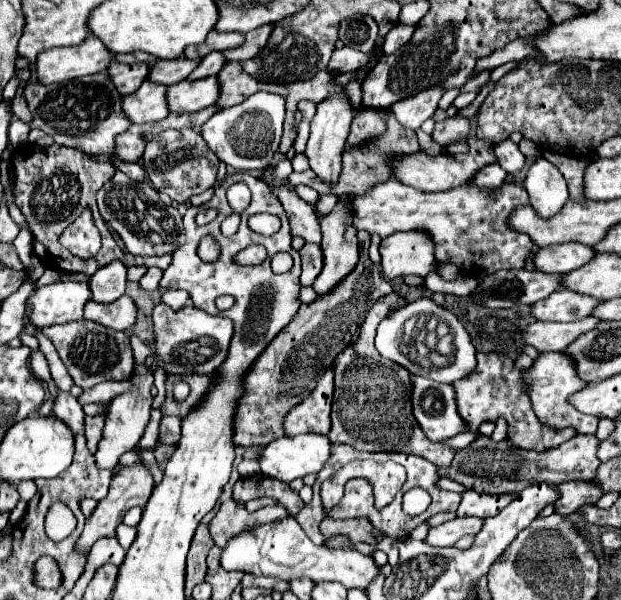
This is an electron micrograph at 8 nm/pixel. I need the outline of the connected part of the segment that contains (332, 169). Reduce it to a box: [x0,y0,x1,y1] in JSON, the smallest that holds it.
[305,91,353,187]

